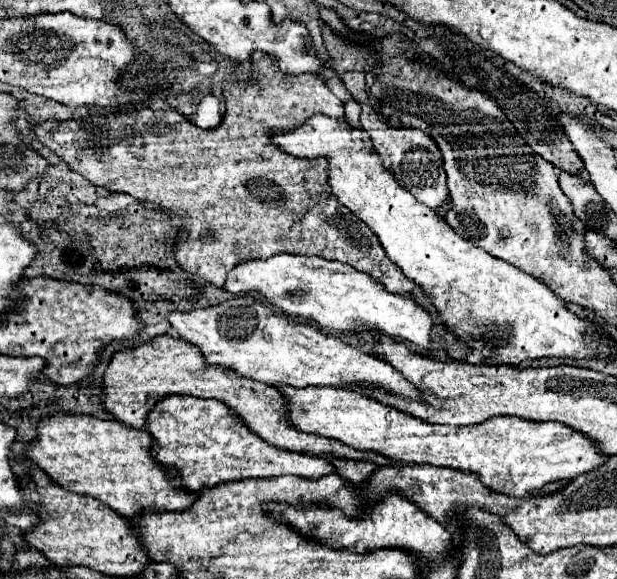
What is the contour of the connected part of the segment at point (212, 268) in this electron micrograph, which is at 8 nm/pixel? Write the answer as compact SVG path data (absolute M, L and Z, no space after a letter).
M255 53L251 55L251 71L249 71L249 79L243 79L239 81L235 75L233 77L227 77L223 81L223 91L225 91L225 103L227 103L227 109L225 109L225 119L221 121L221 125L217 129L211 129L211 131L203 131L199 127L195 127L191 121L187 121L183 115L179 115L177 111L151 111L151 109L129 109L129 111L117 111L117 113L105 113L105 115L89 115L89 117L83 117L83 119L69 119L69 121L43 121L43 123L37 123L31 127L31 131L35 133L35 139L39 143L43 143L45 147L49 147L51 151L55 151L55 155L59 155L71 171L83 175L87 181L91 181L93 185L97 187L103 187L103 189L109 189L109 191L123 191L123 193L129 193L133 195L135 199L139 201L151 201L155 205L159 205L165 213L169 213L171 217L181 217L183 219L183 225L181 229L189 235L187 241L177 241L175 243L175 261L179 263L179 267L187 273L193 273L193 275L199 275L201 279L205 279L207 283L215 285L215 287L221 287L225 283L225 277L227 273L239 263L239 261L247 261L247 259L267 259L275 253L295 253L295 255L319 255L323 259L329 259L329 261L341 261L341 263L347 263L351 267L355 267L357 271L361 273L367 273L371 275L377 283L381 283L387 291L391 293L409 293L413 289L413 281L409 281L407 277L403 277L401 269L397 265L393 265L381 243L375 239L375 233L371 233L371 229L359 221L345 205L341 205L333 195L331 195L331 189L327 187L327 161L325 159L315 159L315 161L307 161L307 159L297 159L297 157L291 157L287 153L281 153L269 139L269 133L271 129L283 129L283 131L289 131L293 129L295 125L301 125L301 121L307 121L311 115L315 113L325 113L329 117L335 117L335 119L343 119L343 105L341 101L329 91L329 87L323 83L323 79L317 75L317 73L301 73L301 75L289 75L289 73L283 73L277 65L275 59L271 59L269 55L265 53Z

